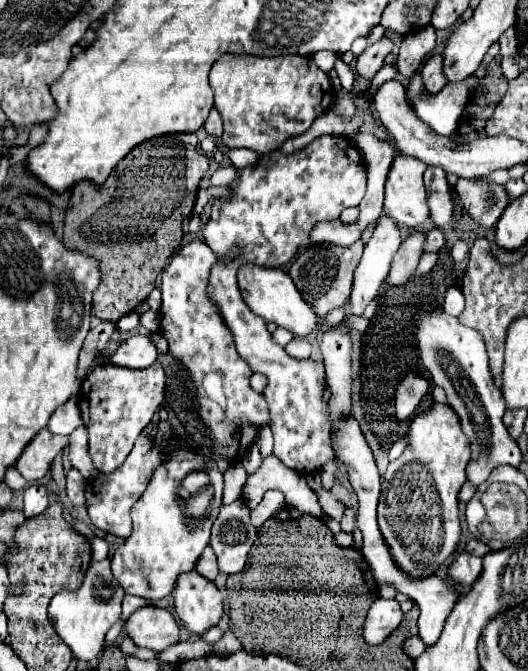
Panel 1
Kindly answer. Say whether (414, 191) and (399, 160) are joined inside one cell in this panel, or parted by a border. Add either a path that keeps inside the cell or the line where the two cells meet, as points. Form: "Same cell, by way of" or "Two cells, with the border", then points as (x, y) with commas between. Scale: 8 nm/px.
Same cell, by way of (406, 176)

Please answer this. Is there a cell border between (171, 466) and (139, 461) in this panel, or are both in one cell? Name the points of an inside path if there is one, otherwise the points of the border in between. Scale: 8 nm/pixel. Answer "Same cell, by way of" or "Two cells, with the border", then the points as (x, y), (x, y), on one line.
Two cells, with the border (125, 539), (132, 534), (132, 518), (130, 515), (132, 507), (143, 495), (147, 484), (150, 482), (152, 473), (166, 458), (166, 453), (170, 448)

